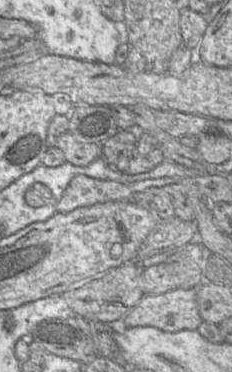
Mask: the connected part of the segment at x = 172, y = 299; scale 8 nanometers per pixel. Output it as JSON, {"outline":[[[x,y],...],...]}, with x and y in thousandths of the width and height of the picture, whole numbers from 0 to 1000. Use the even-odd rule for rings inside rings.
{"outline":[[[759,774],[621,798],[526,855],[539,879],[655,876],[720,892],[849,887],[879,863],[858,841],[845,777]]]}

